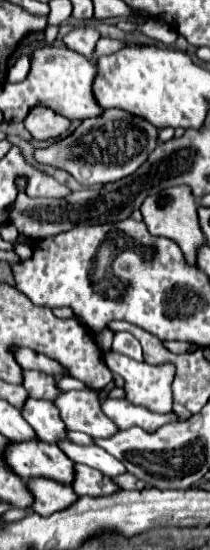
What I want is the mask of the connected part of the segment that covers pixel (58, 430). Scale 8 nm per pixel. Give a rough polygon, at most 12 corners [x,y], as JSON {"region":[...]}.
{"region":[[28,400],[22,416],[40,440],[68,440],[58,408],[46,400]]}

